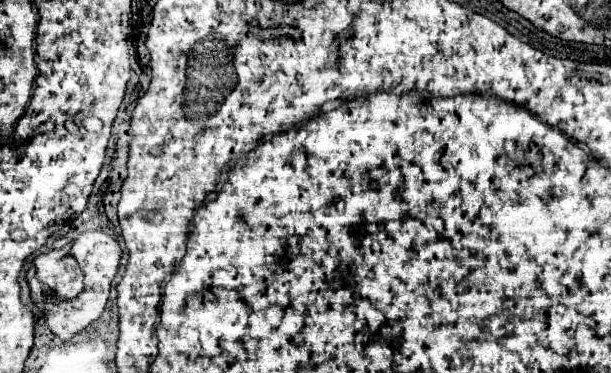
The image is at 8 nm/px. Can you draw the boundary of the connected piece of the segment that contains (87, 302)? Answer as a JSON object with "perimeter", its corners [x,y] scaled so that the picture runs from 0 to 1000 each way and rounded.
{"perimeter":[[[133,625],[133,630],[126,630],[119,641],[116,684],[123,684],[123,694],[126,694],[126,705],[129,705],[129,716],[136,721],[136,737],[139,737],[139,775],[123,802],[103,807],[87,786],[74,786],[70,759],[64,759],[61,743],[57,743],[57,716],[47,716],[47,727],[44,727],[44,753],[47,753],[47,775],[51,775],[51,807],[74,845],[74,855],[77,855],[74,866],[83,882],[83,893],[93,898],[100,914],[113,914],[119,898],[133,893],[142,871],[159,861],[165,850],[165,839],[172,834],[182,753],[185,753],[185,743],[191,737],[191,721],[195,721],[198,662],[175,625]]]}

